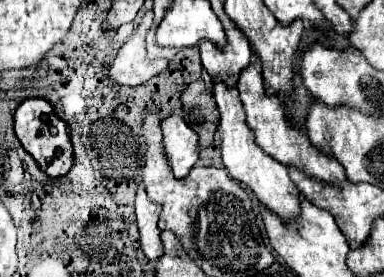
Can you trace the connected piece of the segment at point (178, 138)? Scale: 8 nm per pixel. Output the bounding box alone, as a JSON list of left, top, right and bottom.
[160,113,198,179]

